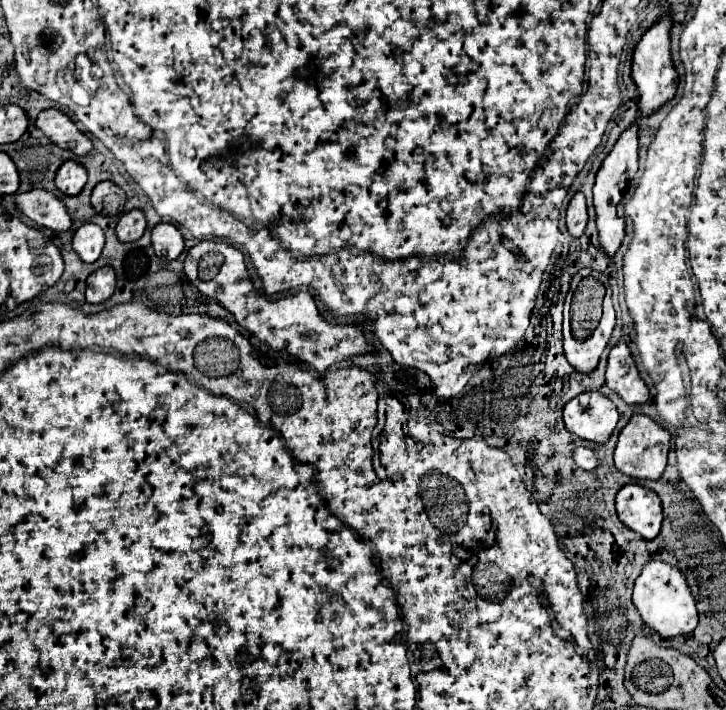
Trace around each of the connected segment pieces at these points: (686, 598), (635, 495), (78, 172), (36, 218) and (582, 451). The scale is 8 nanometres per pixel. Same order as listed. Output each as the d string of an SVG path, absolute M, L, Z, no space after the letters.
M650 562L644 566L642 574L636 578L632 602L642 616L642 622L650 626L654 632L658 632L662 638L682 636L694 632L698 624L698 612L696 602L688 590L684 574L676 570L676 566L664 564L664 562Z
M628 484L616 496L616 512L624 526L640 534L644 540L654 540L662 526L660 498L638 486Z
M64 162L56 172L54 184L60 192L68 196L76 196L86 184L86 170L78 162Z
M30 190L24 194L16 194L16 208L34 224L50 230L62 232L72 226L66 206L46 190Z
M576 448L572 452L572 458L582 470L594 470L598 466L598 460L596 460L592 448Z

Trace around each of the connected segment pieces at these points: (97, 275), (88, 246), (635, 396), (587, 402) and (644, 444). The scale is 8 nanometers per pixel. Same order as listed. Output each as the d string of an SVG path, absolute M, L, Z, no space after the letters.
M102 266L96 272L92 272L86 280L86 302L88 304L104 302L112 296L114 288L116 288L114 270L110 266Z
M84 224L74 232L72 248L82 262L94 264L104 248L104 232L96 224Z
M622 340L608 354L606 386L616 392L626 404L644 404L650 398L648 388L630 356L630 350Z
M584 392L564 406L564 424L578 438L606 444L618 424L618 410L600 392Z
M634 414L630 422L620 432L616 450L614 450L614 464L616 468L632 478L646 478L646 480L658 480L664 474L666 468L666 456L670 448L670 434L660 428L654 420L650 420L644 414Z

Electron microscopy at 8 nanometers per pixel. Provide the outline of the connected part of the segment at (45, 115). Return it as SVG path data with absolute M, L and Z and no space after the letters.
M60 110L40 112L36 118L36 128L40 128L52 144L64 150L72 150L76 156L86 156L92 150L92 142Z

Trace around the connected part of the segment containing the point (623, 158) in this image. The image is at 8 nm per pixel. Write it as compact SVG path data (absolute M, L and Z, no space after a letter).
M632 124L626 132L622 132L622 136L614 144L612 152L602 162L602 166L600 166L598 174L596 174L596 184L594 184L594 208L596 208L598 242L602 246L602 252L610 260L616 256L618 248L622 246L622 242L626 238L626 222L624 222L622 216L618 216L616 206L620 204L626 186L636 176L636 170L638 170L638 128L636 128L636 124Z

